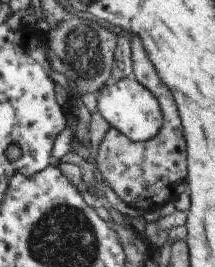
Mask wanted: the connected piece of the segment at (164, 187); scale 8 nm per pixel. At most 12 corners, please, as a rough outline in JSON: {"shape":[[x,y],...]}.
{"shape":[[139,40],[135,80],[164,116],[157,136],[129,142],[110,127],[95,161],[140,212],[187,190],[181,118]]}

